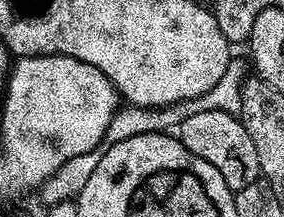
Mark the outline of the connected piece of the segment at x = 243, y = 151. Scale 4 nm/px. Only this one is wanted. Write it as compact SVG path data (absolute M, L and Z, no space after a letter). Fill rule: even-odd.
M222 110L195 112L195 116L187 116L187 120L176 127L175 134L192 154L211 164L211 168L215 168L215 172L223 176L229 189L234 192L254 185L262 177L255 144L251 144L251 136L245 123L236 114L228 114Z

